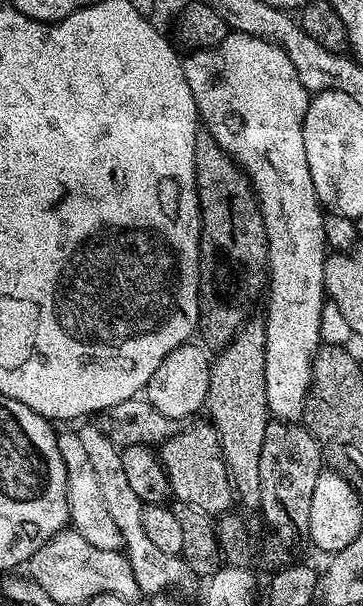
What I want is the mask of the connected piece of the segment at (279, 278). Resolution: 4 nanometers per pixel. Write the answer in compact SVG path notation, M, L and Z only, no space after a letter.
M239 31L226 35L224 41L220 41L220 45L195 50L190 53L190 56L187 54L182 68L184 69L184 77L188 77L188 89L192 89L192 97L196 101L196 109L205 130L209 131L212 137L216 137L220 147L237 161L239 167L246 172L247 177L254 184L254 193L258 197L258 208L262 210L262 220L266 230L266 254L268 256L268 295L270 291L270 304L266 307L266 315L264 314L266 325L264 377L266 378L266 392L268 393L268 409L275 420L298 421L303 418L306 397L310 393L314 355L322 343L322 338L320 337L320 313L322 312L322 304L327 302L328 299L326 286L324 286L324 269L328 258L328 248L324 237L326 215L322 204L318 202L316 197L316 189L312 185L312 173L308 169L308 153L304 153L304 129L302 128L302 118L306 115L312 95L297 79L296 69L293 68L292 61L289 60L288 53L285 52L284 48L280 47L277 42L271 42L266 38L261 39L260 37L245 35Z

